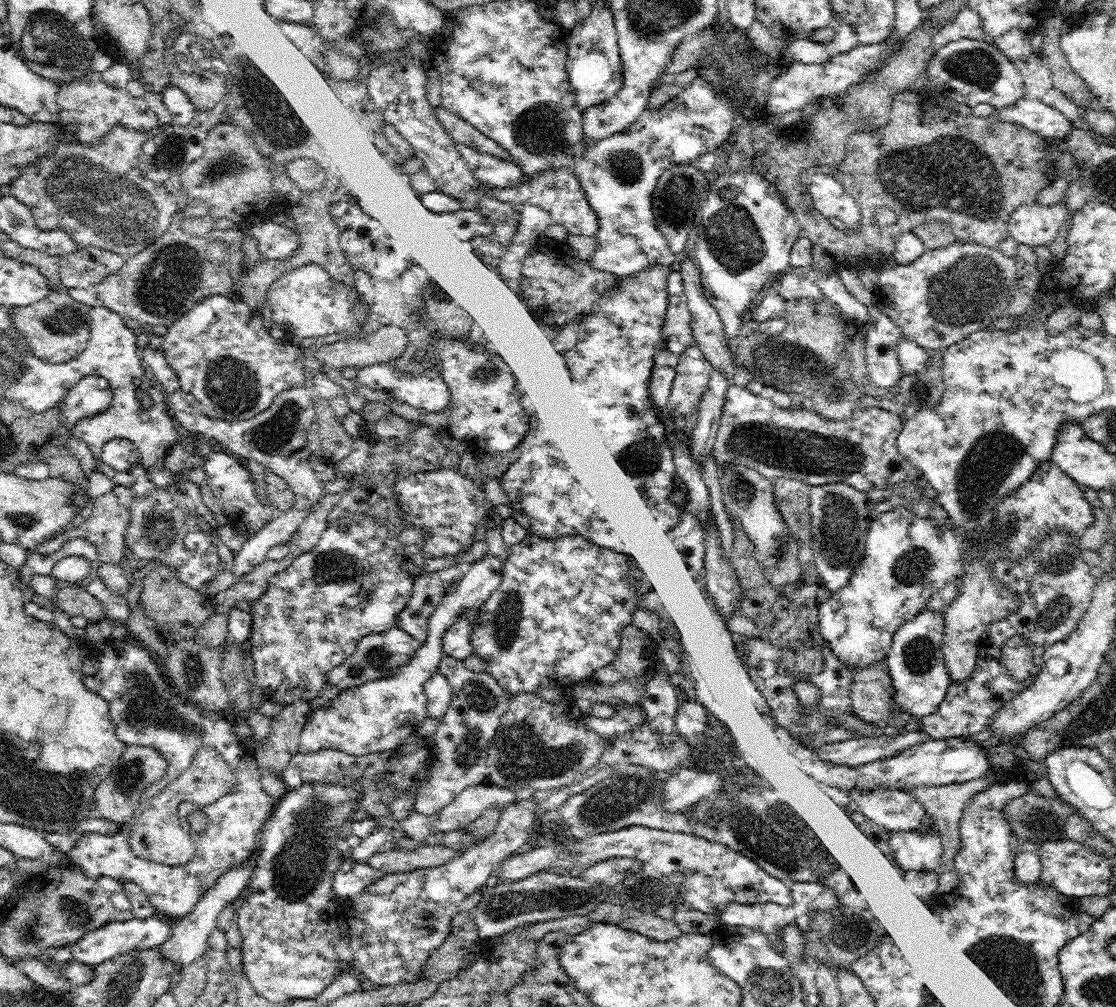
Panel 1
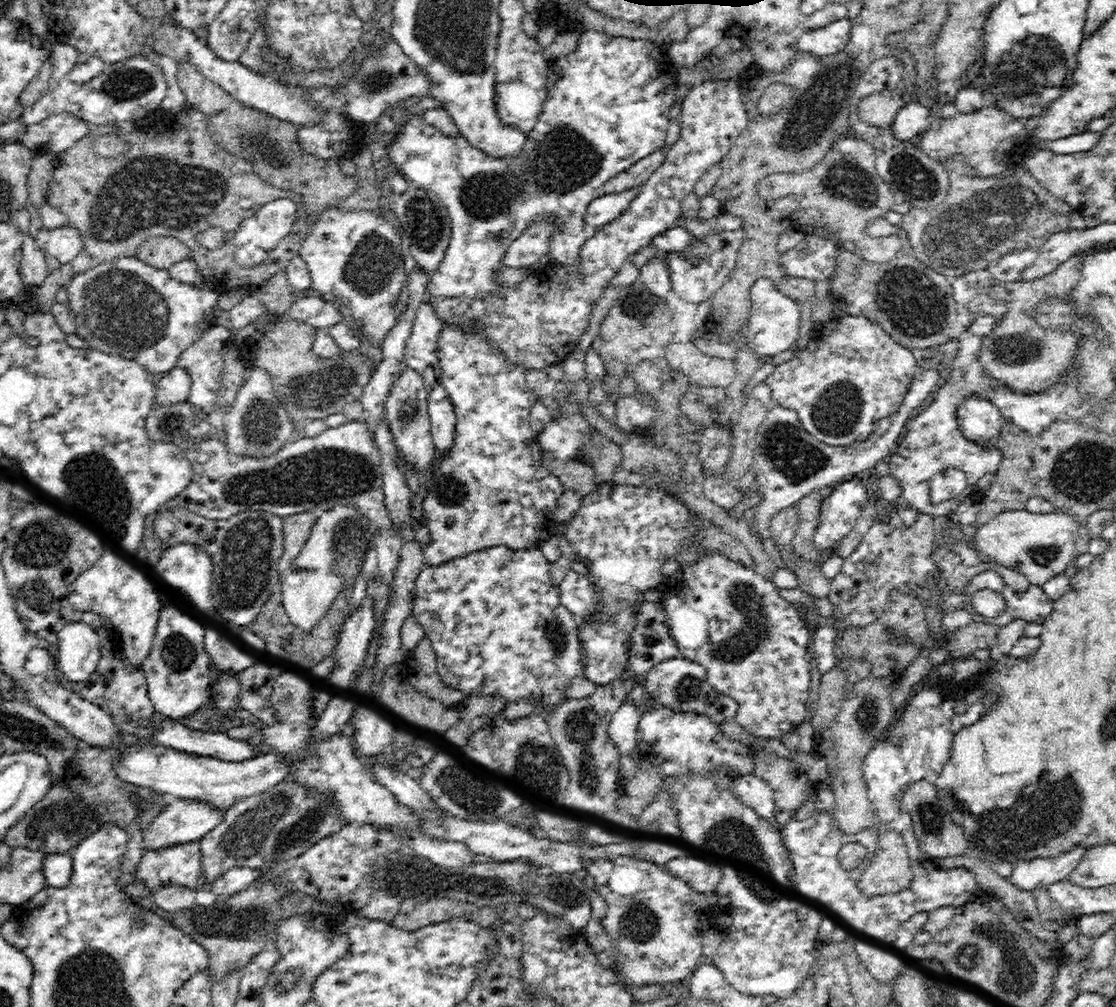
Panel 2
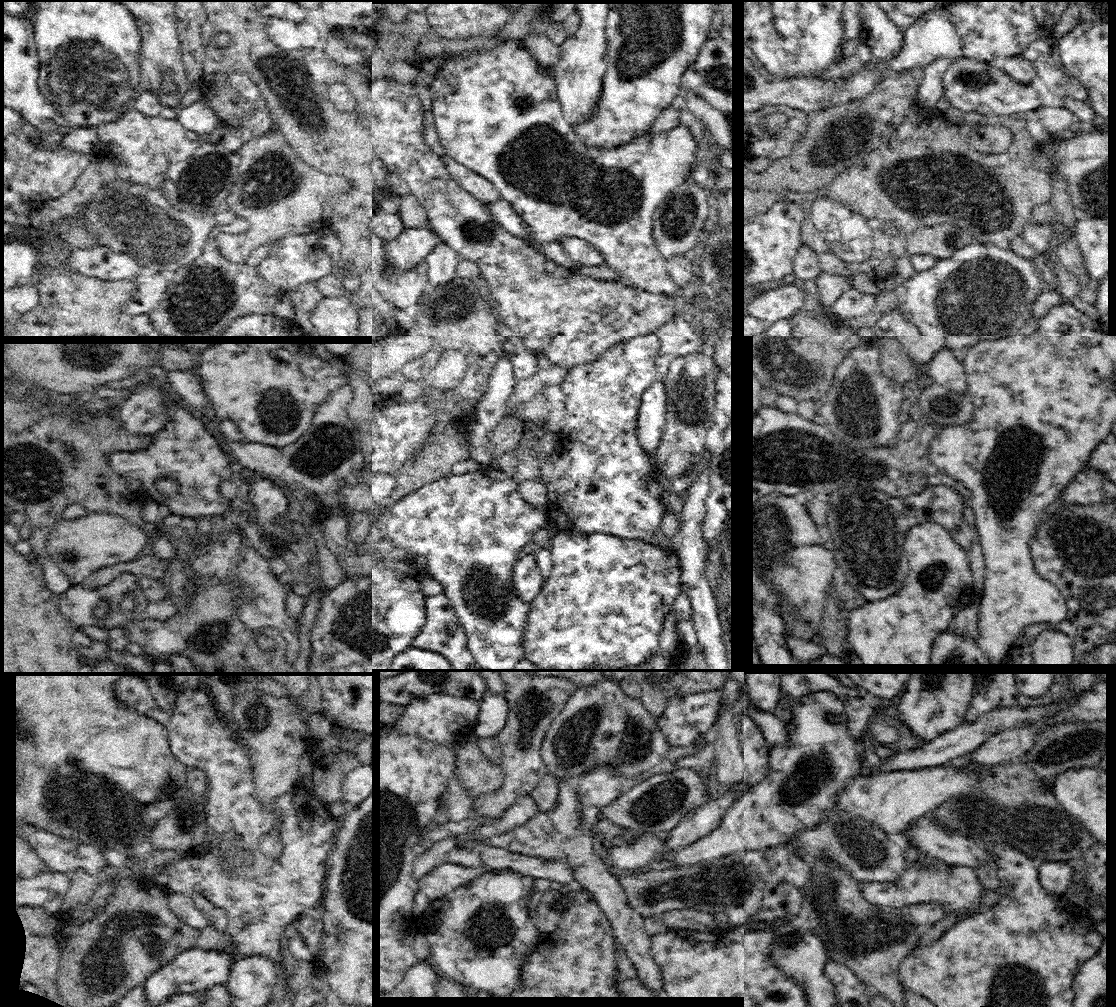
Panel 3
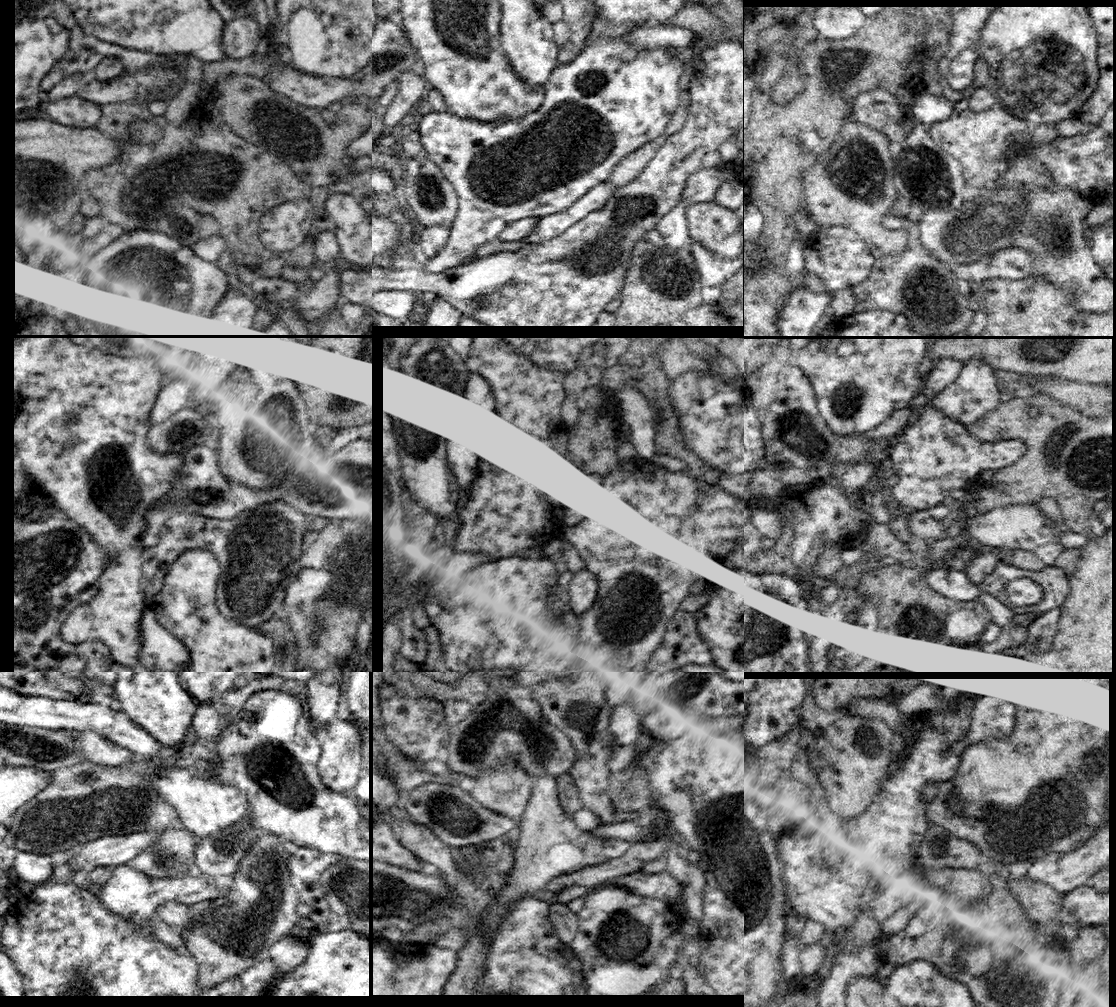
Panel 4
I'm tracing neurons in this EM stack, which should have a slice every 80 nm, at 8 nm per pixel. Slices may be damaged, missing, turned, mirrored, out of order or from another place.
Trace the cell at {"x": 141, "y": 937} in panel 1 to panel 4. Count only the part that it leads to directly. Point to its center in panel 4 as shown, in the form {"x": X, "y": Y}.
{"x": 919, "y": 985}

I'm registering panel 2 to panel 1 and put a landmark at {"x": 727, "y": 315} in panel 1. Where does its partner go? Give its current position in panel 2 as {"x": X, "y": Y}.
{"x": 373, "y": 345}

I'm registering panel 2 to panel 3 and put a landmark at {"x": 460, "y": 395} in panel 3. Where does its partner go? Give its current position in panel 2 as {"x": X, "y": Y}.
{"x": 638, "y": 405}

